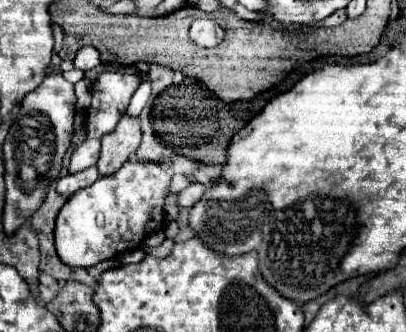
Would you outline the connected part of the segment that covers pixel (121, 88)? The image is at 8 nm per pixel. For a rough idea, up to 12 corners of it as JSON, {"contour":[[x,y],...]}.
{"contour":[[102,72],[86,116],[88,138],[116,128],[136,74]]}

